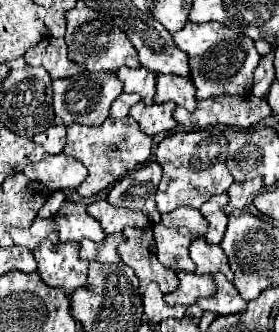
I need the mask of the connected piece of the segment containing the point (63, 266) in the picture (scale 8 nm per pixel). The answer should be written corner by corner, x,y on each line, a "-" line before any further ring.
51,241
39,243
33,249
37,259
37,273
43,283
49,287
61,287
67,295
71,295
77,287
87,283
87,261
79,257
79,243
59,243
51,245

